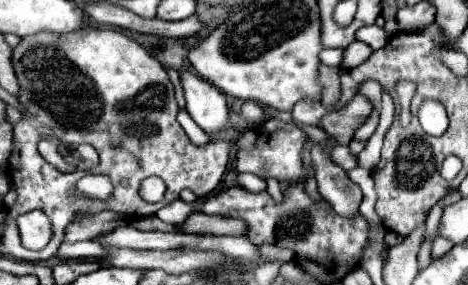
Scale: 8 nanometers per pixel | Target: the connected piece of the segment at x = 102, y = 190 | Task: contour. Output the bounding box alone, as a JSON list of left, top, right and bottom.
[76,174,114,200]

